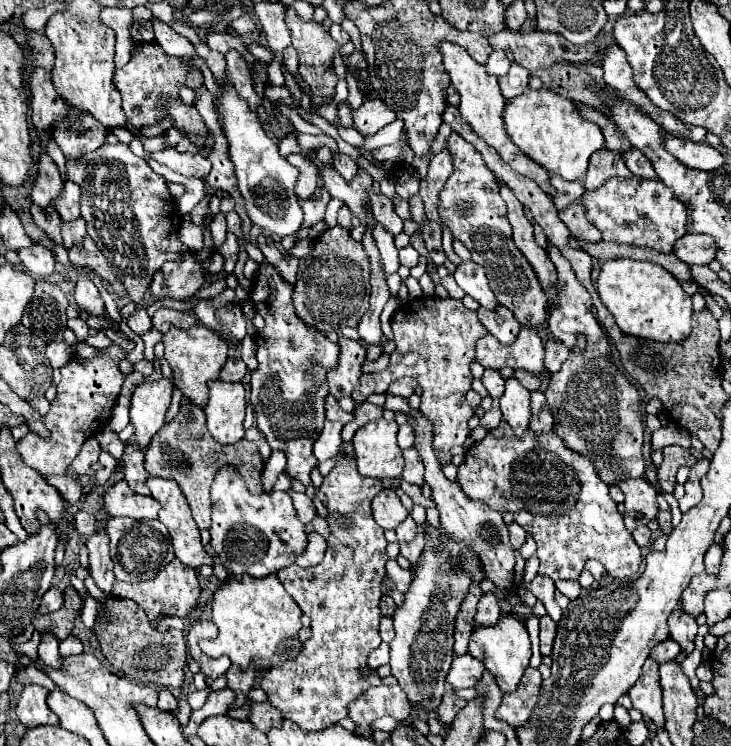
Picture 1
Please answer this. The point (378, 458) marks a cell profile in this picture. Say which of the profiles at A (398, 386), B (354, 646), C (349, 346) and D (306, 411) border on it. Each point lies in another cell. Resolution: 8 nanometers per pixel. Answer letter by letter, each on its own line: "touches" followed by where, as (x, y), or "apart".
A: apart
B: touches (366, 475)
C: apart
D: apart

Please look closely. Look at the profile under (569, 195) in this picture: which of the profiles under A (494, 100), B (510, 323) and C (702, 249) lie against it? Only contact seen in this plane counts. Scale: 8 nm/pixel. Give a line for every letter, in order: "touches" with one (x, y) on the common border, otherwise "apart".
A: touches (552, 186)
B: apart
C: apart

